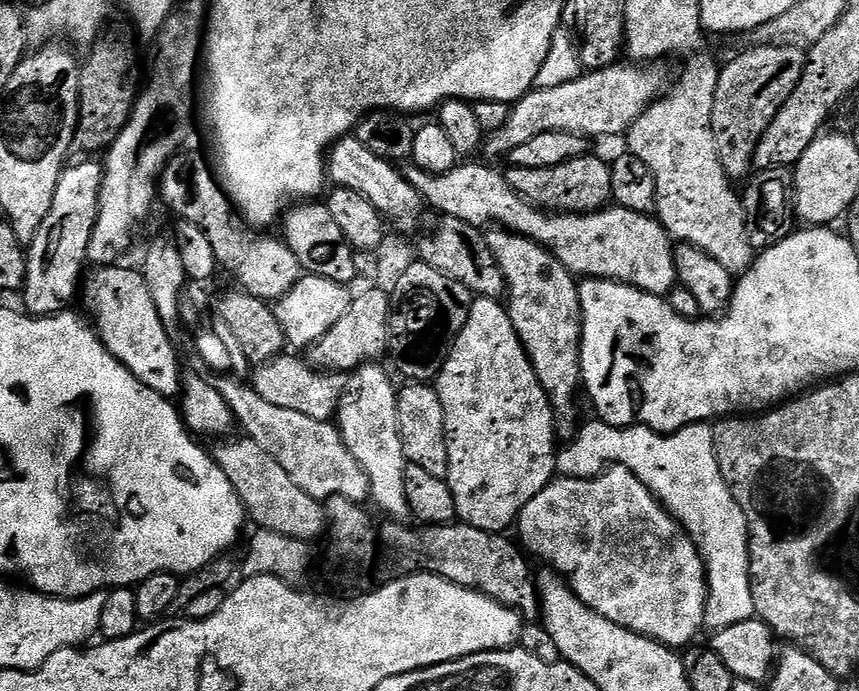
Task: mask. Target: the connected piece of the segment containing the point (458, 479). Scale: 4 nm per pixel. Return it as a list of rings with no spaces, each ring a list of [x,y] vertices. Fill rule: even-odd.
[[[481,296],[473,299],[470,306],[470,318],[466,318],[466,326],[462,326],[462,330],[446,358],[446,366],[442,366],[442,370],[435,378],[434,387],[438,398],[442,402],[444,421],[446,422],[446,442],[448,443],[448,475],[446,479],[450,490],[454,494],[456,515],[463,523],[474,526],[478,530],[503,533],[505,530],[508,530],[504,528],[510,527],[511,524],[513,527],[519,521],[520,511],[547,484],[552,483],[557,475],[556,453],[558,451],[558,443],[556,444],[556,440],[558,441],[558,425],[556,415],[552,413],[552,407],[548,401],[546,390],[542,390],[542,382],[538,382],[538,374],[534,374],[534,366],[530,362],[530,358],[526,354],[518,334],[514,330],[514,322],[510,322],[508,309],[499,299],[491,296]]]

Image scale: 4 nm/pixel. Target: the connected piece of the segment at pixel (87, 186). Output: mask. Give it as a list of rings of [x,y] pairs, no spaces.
[[[84,158],[81,164],[69,163],[60,173],[54,202],[50,202],[50,214],[46,214],[38,234],[34,234],[32,243],[27,245],[28,265],[22,299],[23,307],[33,317],[56,316],[59,312],[69,311],[73,307],[72,299],[75,296],[77,299],[81,289],[100,205],[100,187],[104,181],[103,167],[92,160],[95,159]]]

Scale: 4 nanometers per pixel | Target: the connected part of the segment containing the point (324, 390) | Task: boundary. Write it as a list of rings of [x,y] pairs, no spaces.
[[[281,354],[273,356],[270,362],[259,365],[250,377],[252,389],[270,406],[282,406],[286,410],[298,410],[306,418],[331,421],[337,415],[340,400],[344,396],[346,380],[343,375],[321,372],[312,367],[307,359]]]

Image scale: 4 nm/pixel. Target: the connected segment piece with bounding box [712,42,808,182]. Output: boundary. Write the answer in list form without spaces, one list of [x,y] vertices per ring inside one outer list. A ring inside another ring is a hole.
[[[758,44],[757,48],[738,53],[728,65],[720,68],[718,90],[714,90],[714,142],[718,146],[718,158],[733,182],[743,181],[753,171],[754,150],[766,132],[766,126],[774,122],[774,114],[778,114],[786,98],[794,94],[794,86],[798,86],[808,61],[801,45]]]

